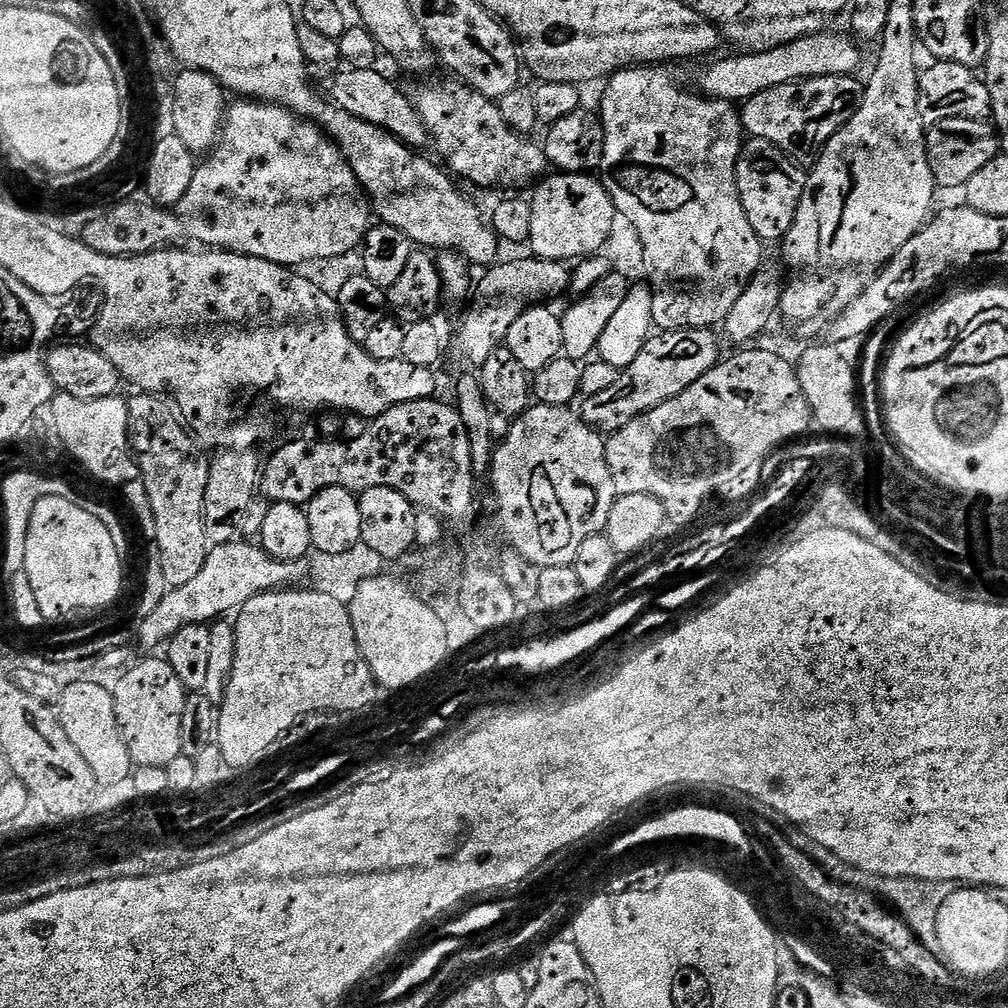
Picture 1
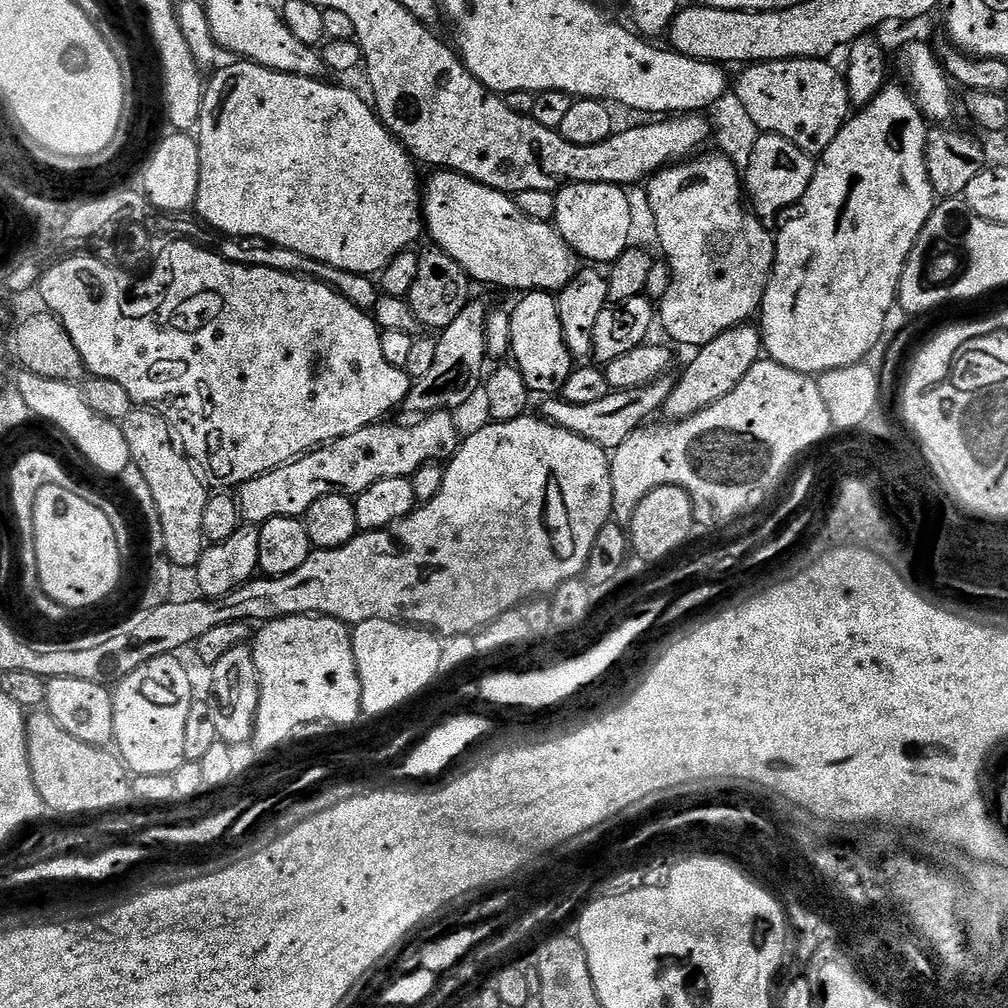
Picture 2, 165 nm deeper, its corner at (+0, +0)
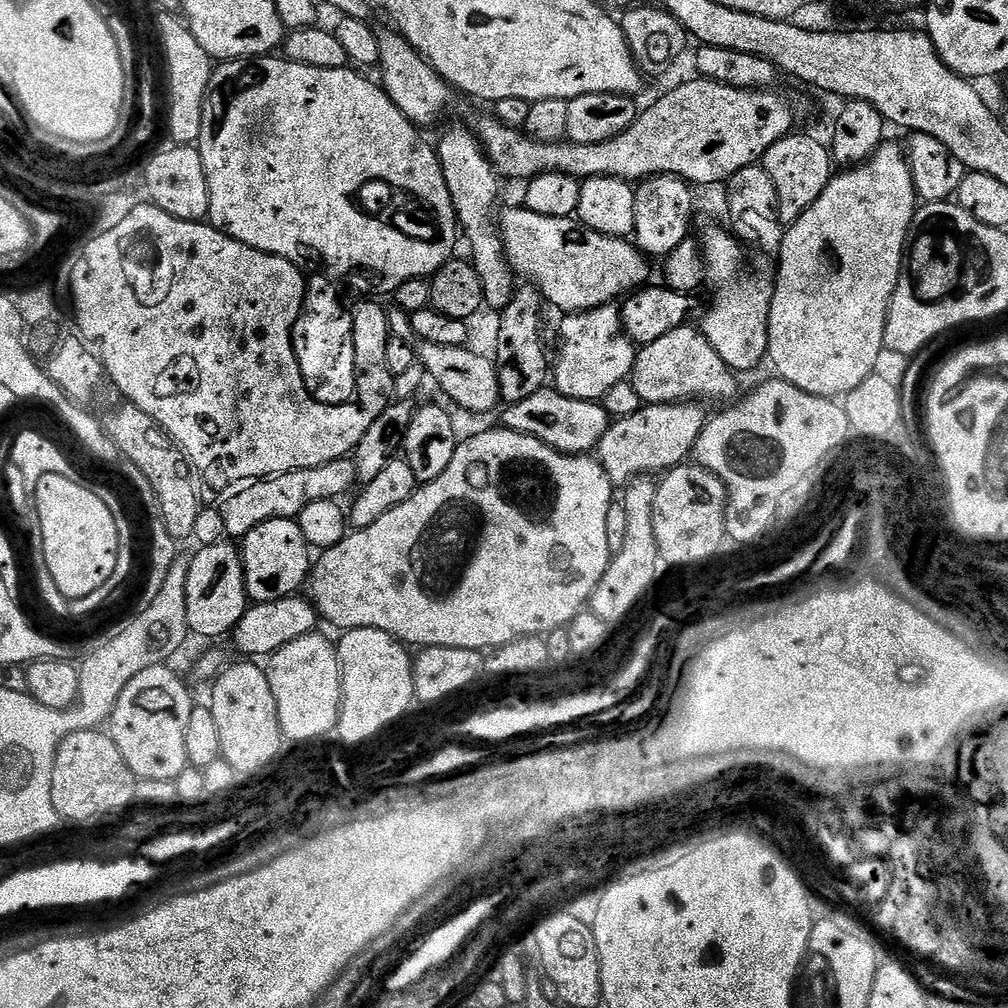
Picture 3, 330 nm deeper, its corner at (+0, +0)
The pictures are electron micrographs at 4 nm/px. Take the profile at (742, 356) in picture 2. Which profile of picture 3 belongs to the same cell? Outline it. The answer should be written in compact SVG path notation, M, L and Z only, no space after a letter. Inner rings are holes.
M696 402L649 404L634 414L613 419L598 447L598 459L613 485L627 486L642 476L663 474L685 463L710 419L700 408Z

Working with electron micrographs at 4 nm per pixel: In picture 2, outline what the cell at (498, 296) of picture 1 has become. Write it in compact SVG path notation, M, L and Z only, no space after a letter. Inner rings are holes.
M476 298L469 299L468 305L439 333L436 340L434 366L430 371L415 381L408 396L404 399L403 411L416 412L412 414L427 414L430 412L452 412L460 408L472 395L479 393L482 381L486 376L484 360L486 361L486 342L484 341L484 323L488 320L489 305L486 306Z

